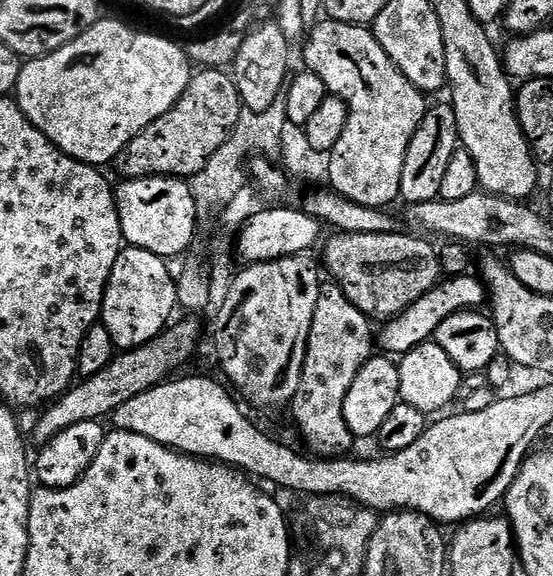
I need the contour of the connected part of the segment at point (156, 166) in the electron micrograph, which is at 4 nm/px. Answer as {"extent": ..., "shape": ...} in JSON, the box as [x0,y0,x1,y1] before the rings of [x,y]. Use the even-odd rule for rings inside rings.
{"extent":[114,69,242,180],"shape":[[[201,69],[193,73],[186,92],[154,124],[142,128],[122,152],[118,152],[114,169],[121,179],[129,178],[182,178],[189,180],[206,168],[207,162],[231,136],[239,122],[242,103],[236,79],[224,70]]]}

